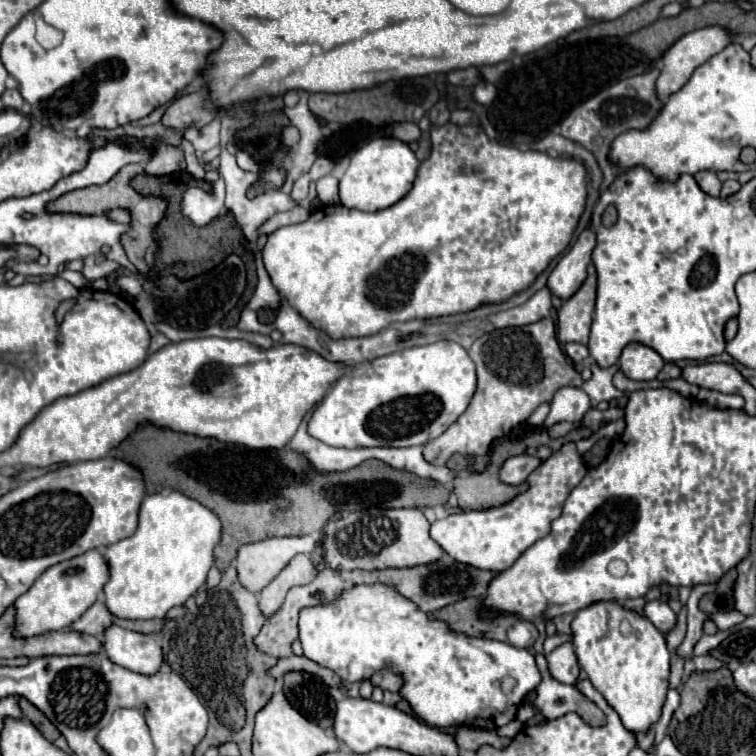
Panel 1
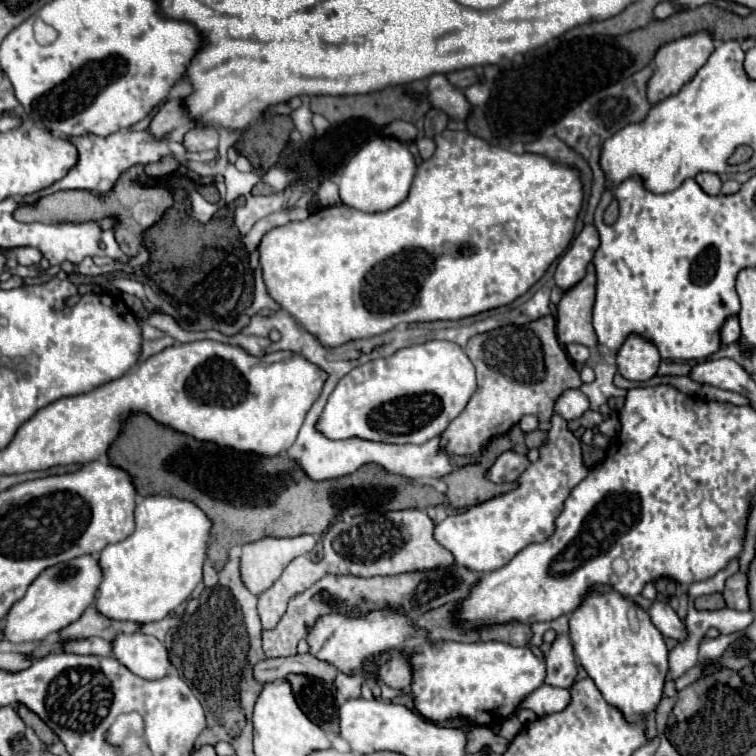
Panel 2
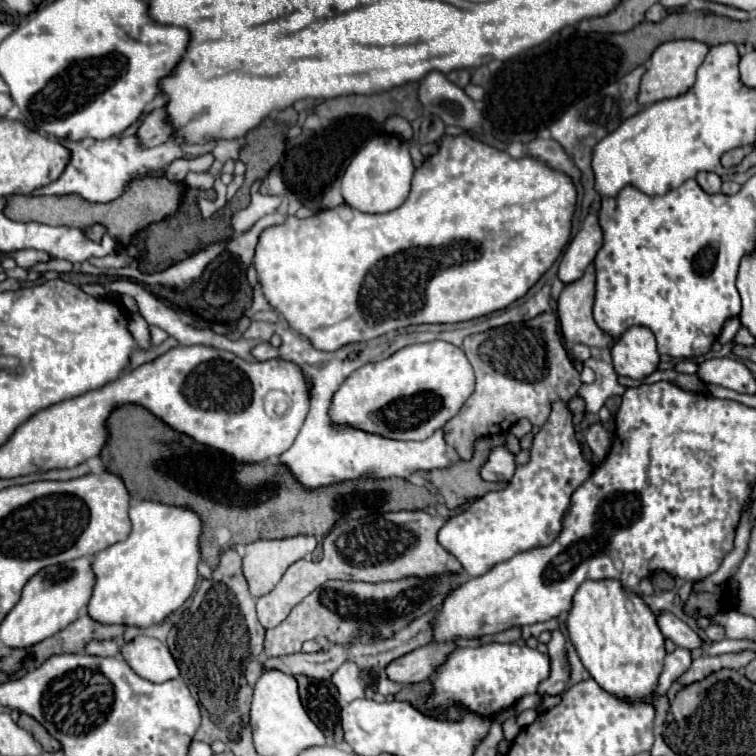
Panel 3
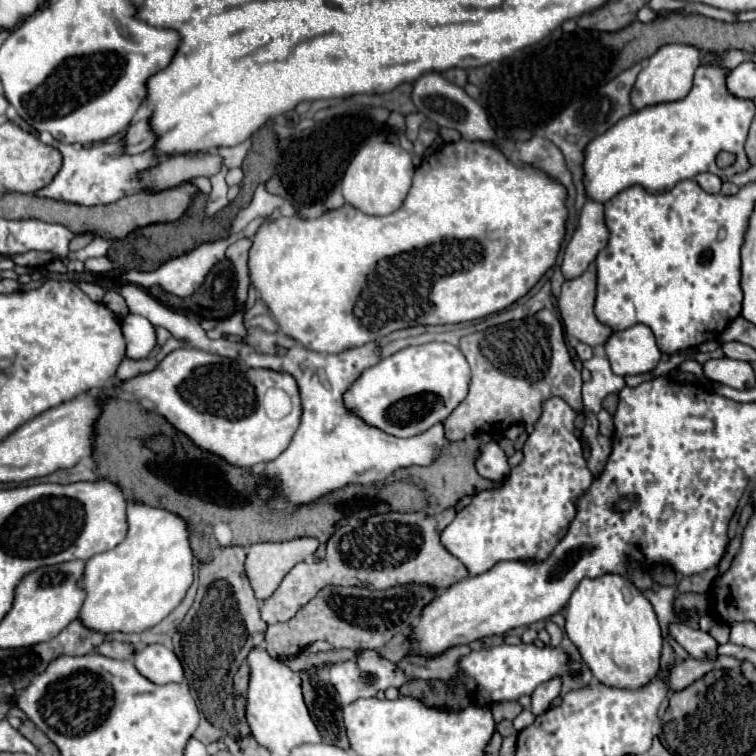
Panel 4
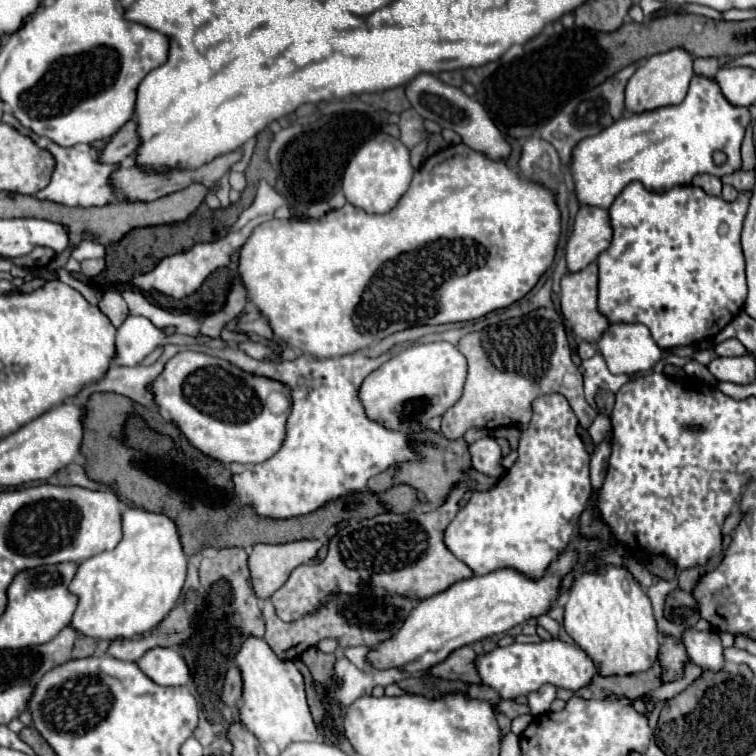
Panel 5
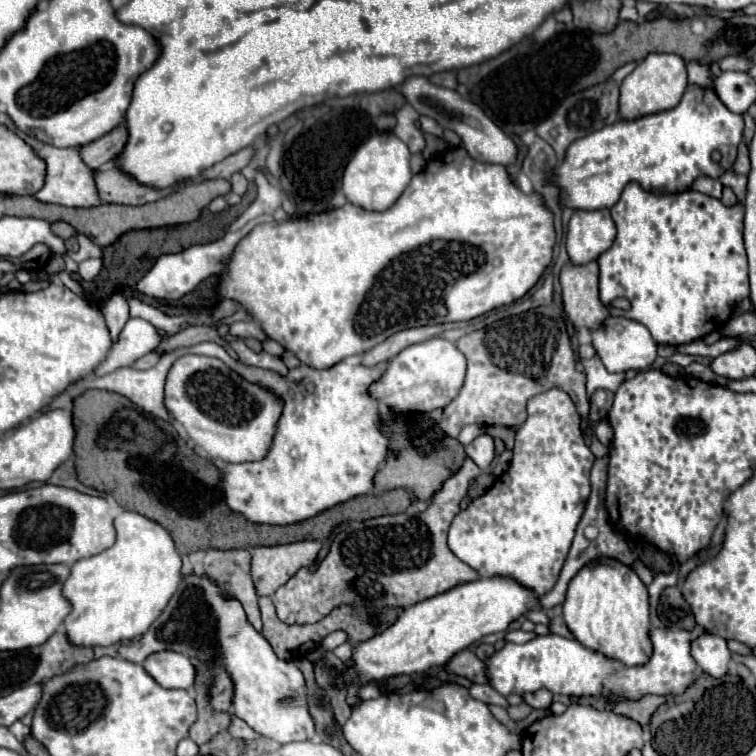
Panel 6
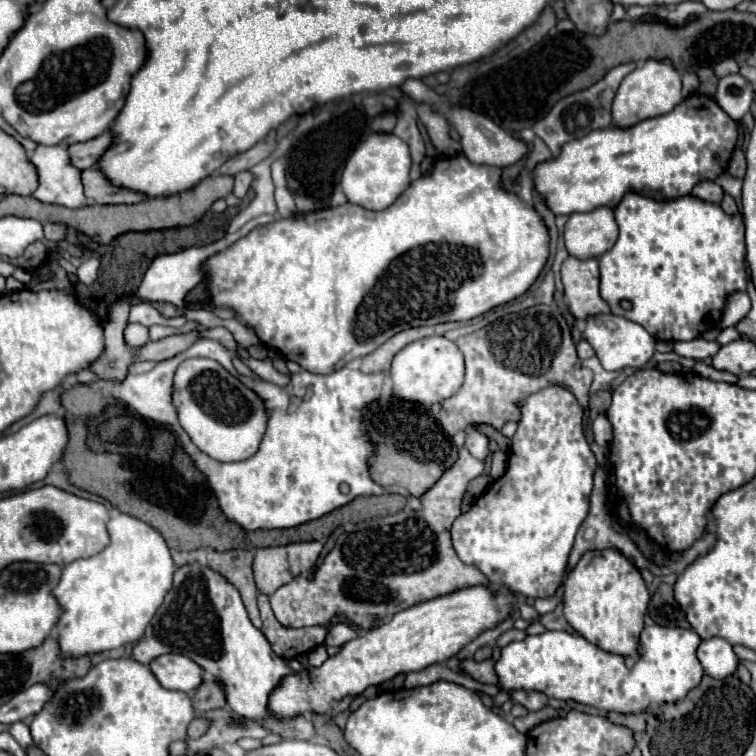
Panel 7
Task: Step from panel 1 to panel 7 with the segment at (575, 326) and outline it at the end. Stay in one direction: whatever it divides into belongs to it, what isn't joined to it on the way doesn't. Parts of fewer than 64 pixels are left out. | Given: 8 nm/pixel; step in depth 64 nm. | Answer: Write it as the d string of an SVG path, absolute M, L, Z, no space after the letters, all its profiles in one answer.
M568 256L562 264L562 284L570 312L578 320L586 320L592 314L610 312L610 306L600 296L600 274L596 258L580 260Z

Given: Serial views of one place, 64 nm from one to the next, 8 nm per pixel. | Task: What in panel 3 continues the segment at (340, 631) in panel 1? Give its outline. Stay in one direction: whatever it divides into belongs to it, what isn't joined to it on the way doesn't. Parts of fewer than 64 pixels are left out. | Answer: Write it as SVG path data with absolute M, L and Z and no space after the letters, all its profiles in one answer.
M486 644L478 648L458 648L430 678L434 694L428 700L430 708L462 704L470 712L494 718L504 708L514 706L524 694L536 694L536 688L550 674L550 656L526 644Z

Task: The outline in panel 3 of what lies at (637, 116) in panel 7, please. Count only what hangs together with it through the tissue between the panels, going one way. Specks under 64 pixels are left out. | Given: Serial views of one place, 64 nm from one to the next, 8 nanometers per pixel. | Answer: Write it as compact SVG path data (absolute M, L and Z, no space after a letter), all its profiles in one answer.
M672 40L672 42L664 42L662 46L658 46L650 58L650 66L644 72L642 82L640 82L640 92L638 92L640 104L642 106L652 104L652 102L676 98L676 96L682 96L684 92L688 92L694 84L696 68L702 64L706 52L708 52L708 46L702 42L694 42L694 40Z

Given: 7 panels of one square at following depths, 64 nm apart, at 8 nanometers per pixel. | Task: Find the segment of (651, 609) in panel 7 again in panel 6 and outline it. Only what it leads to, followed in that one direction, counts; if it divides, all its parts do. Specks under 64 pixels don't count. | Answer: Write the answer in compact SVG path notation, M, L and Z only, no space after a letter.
M676 586L666 588L660 596L660 604L656 608L658 618L666 624L666 626L674 626L674 628L684 628L684 630L692 630L694 618L690 612L690 606L684 602L680 590Z

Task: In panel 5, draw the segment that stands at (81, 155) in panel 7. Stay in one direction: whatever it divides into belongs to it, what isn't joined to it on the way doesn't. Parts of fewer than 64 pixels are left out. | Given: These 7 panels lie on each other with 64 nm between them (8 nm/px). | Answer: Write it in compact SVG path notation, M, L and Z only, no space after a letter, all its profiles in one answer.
M128 120L108 142L104 148L100 148L100 160L104 164L120 164L128 156L134 154L138 148L138 136L136 136L136 122Z

